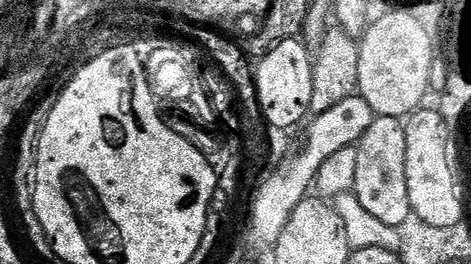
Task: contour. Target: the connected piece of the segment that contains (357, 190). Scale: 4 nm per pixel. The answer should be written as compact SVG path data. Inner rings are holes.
M377 116L376 121L362 134L359 144L355 145L358 154L358 167L354 178L354 195L369 214L386 222L386 226L400 228L406 218L413 216L410 206L410 190L406 190L406 130L405 121L394 117Z

